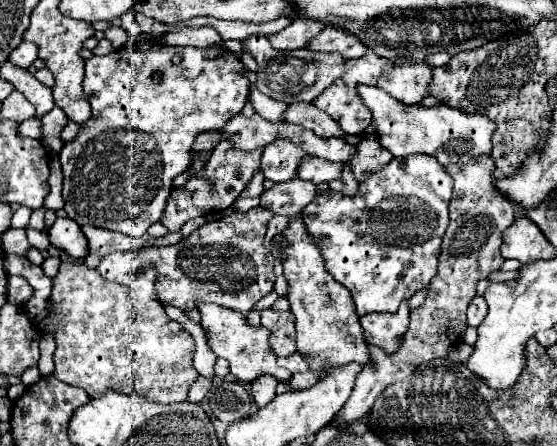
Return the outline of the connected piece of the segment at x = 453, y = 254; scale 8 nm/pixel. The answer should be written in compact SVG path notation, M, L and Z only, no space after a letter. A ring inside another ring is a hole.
M492 156L476 158L468 164L450 164L446 172L452 176L454 190L450 200L450 226L442 240L442 252L438 262L438 274L432 278L428 286L428 296L424 304L410 312L410 326L400 344L400 350L392 356L384 354L384 350L370 346L372 368L362 368L360 376L356 376L356 388L352 396L338 412L336 420L348 424L360 416L364 416L376 396L386 390L386 386L404 380L410 376L420 364L446 358L448 350L460 342L460 334L466 330L466 308L476 296L476 286L480 280L486 280L492 272L496 272L504 258L500 256L502 232L514 222L514 208L500 192L496 192L494 178L490 176L494 170Z

